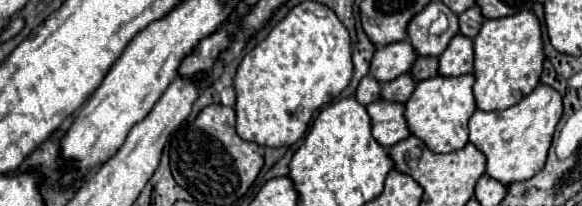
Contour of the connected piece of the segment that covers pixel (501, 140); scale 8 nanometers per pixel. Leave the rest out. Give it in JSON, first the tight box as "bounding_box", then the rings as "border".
{"bounding_box":[469,84,563,186],"border":[[[539,84],[529,96],[525,96],[519,104],[507,110],[495,112],[473,112],[469,120],[469,142],[485,154],[487,174],[509,186],[513,182],[521,182],[533,178],[547,160],[547,150],[553,140],[555,126],[563,114],[561,94],[545,84]]]}

